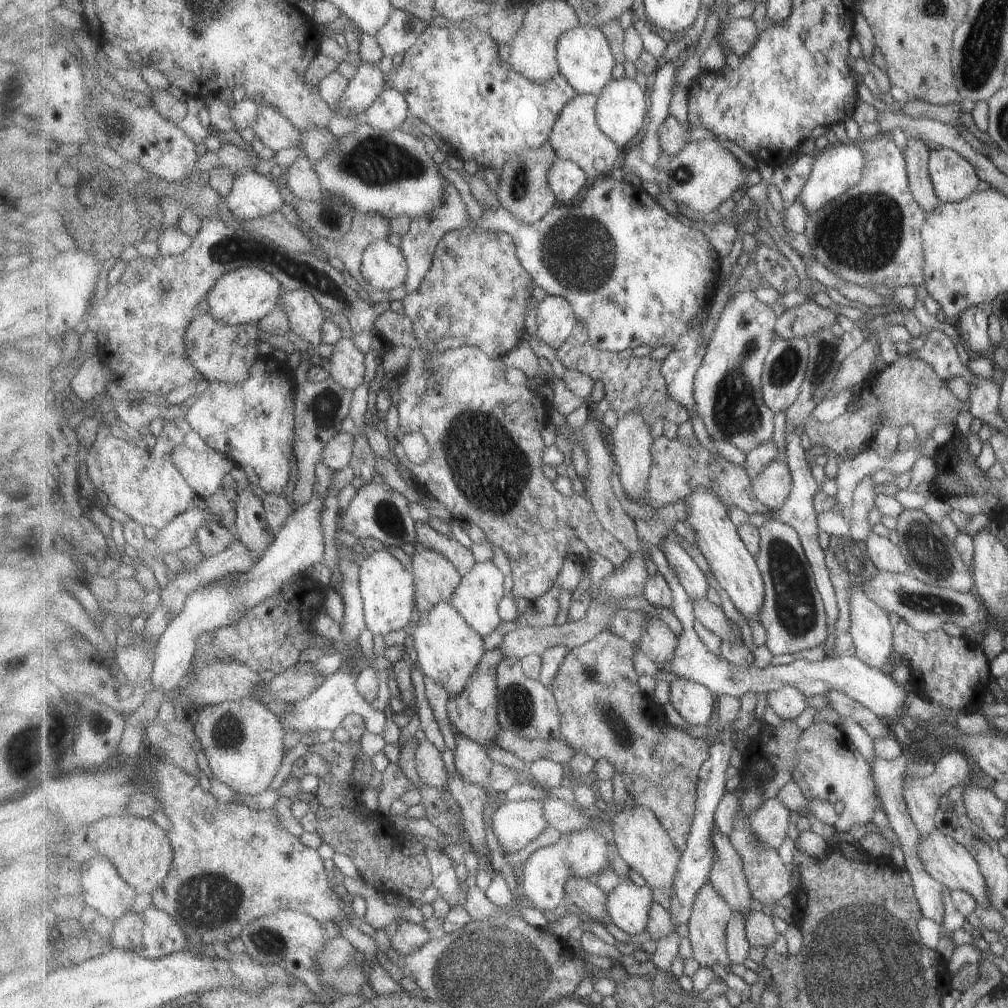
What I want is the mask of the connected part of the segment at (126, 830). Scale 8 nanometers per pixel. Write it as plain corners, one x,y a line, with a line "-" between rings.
147,817
103,818
101,822
97,822
97,826
93,826
93,842
101,846
101,856
109,858
115,864
121,878
139,892
152,894
165,885
165,880
172,873
175,854
172,842
167,831

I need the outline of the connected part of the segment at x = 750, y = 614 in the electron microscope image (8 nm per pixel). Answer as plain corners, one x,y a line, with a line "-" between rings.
697,488
686,500
689,502
687,521
695,528
698,548
706,558
712,574
727,592
736,610
745,619
759,622
766,596
764,576
761,575
756,556
748,550
737,527
729,520
729,506
709,488

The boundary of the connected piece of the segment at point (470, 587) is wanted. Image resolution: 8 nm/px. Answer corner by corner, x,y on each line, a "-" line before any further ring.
493,560
475,564
471,572
467,572
461,577
461,585
450,600
451,606
462,614
465,622
469,624
481,637
491,634
498,630
501,624
499,616
499,602
508,596
509,576
503,574

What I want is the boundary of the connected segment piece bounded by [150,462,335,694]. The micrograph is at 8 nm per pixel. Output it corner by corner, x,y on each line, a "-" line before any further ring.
325,462
317,464
315,489
311,500
301,508
297,508
287,518
287,522
279,530
272,546
251,570
222,577
191,594
184,605
183,612
172,620
163,632
163,636
159,638
154,670
150,677
152,688
159,688
165,694
169,690
177,690
181,680
192,668
196,650
199,648
200,634
214,633
219,628
239,622
247,612
253,610
263,600
277,594
293,576
306,572
313,564
322,563
326,554
323,512
330,508
326,501
334,472
335,470
331,470

